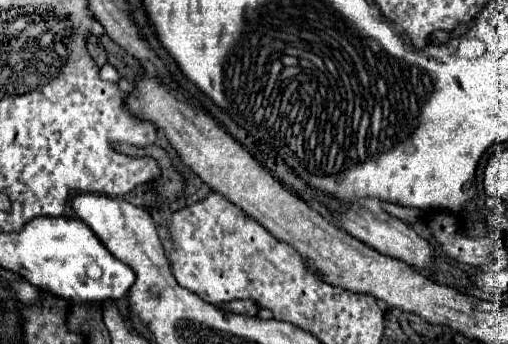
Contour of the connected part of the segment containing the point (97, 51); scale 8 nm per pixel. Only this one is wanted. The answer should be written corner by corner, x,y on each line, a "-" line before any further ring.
93,35
87,39
87,51
89,51
91,59
93,59
97,65
105,65
105,61
107,61
105,51
103,51
103,47
101,47
101,45
97,45
97,41
95,41
95,37
93,37

